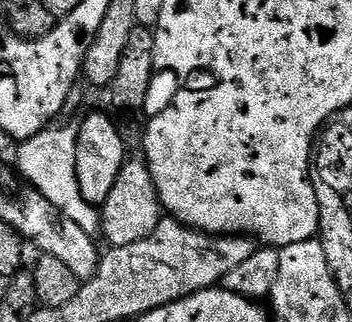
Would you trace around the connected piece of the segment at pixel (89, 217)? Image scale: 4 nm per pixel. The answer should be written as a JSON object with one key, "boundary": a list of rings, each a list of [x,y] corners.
{"boundary":[[[61,126],[58,130],[46,128],[27,141],[20,143],[17,150],[17,170],[30,182],[36,193],[42,194],[52,206],[67,220],[79,224],[83,232],[97,236],[101,234],[101,211],[96,206],[83,200],[79,192],[79,180],[75,176],[75,144],[77,143],[77,126]]]}

